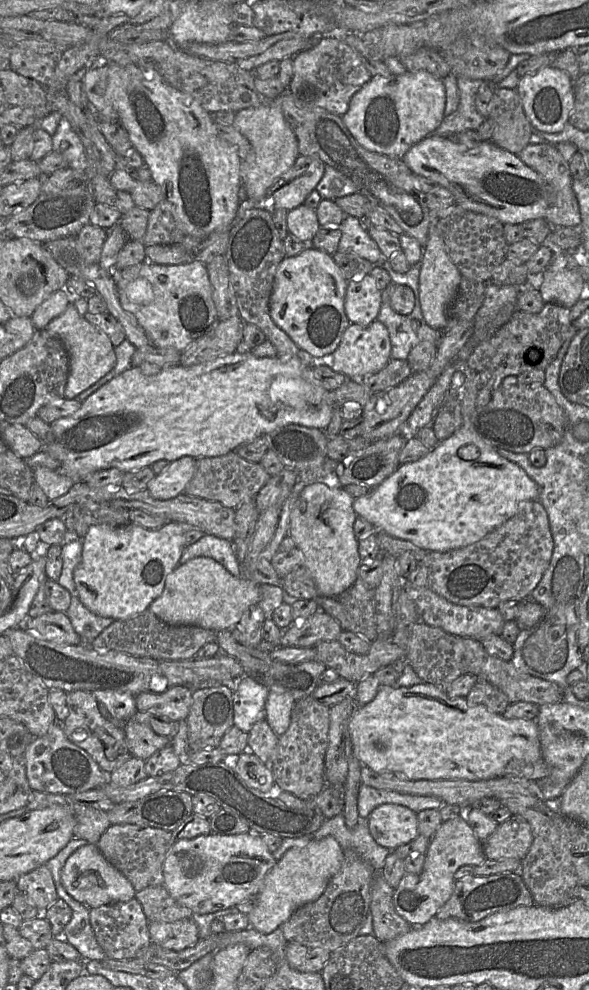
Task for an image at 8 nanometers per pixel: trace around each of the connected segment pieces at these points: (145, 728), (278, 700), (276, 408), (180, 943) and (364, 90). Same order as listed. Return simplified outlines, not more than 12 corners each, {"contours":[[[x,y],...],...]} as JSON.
{"contours":[[[126,721],[132,756],[148,759],[170,744],[149,725]],[[269,687],[265,720],[278,736],[291,722],[294,697]],[[299,357],[141,366],[50,423],[76,483],[222,456],[334,406]],[[192,918],[149,922],[151,944],[181,951],[200,939]],[[374,76],[341,116],[366,150],[402,159],[444,119],[443,80]]]}

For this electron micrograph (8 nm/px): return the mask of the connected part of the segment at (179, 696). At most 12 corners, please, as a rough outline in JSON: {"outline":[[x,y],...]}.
{"outline":[[176,685],[135,696],[137,710],[186,720],[193,691]]}

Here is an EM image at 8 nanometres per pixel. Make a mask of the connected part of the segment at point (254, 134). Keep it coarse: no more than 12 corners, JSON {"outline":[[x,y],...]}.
{"outline":[[274,102],[239,110],[251,144],[241,163],[247,199],[261,202],[298,158]]}

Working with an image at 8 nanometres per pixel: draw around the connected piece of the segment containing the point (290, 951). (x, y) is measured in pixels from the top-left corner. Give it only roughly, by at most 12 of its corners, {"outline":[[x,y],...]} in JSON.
{"outline":[[298,943],[286,946],[289,966],[319,973],[331,952]]}

